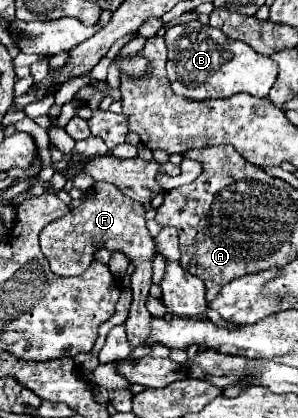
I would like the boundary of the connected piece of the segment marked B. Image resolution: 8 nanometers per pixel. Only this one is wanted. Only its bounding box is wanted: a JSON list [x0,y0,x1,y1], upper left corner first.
[164,20,278,100]

